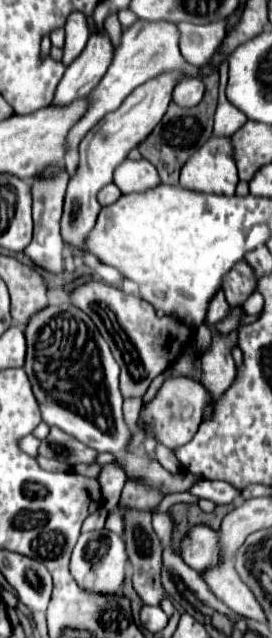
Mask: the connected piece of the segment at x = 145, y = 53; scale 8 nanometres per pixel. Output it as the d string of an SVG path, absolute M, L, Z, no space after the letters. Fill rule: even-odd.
M135 22L133 26L123 30L123 40L121 46L115 48L115 56L113 62L107 70L107 74L103 76L103 80L99 82L99 86L91 92L91 106L87 110L87 114L73 126L73 130L67 136L67 144L69 144L69 152L65 156L65 168L69 176L75 174L77 164L79 164L79 156L77 156L77 144L81 142L81 138L109 112L117 110L121 106L121 102L141 84L145 84L147 80L155 78L157 74L169 72L169 70L183 70L185 74L194 78L201 78L199 68L185 62L185 58L179 52L179 28L173 22Z

